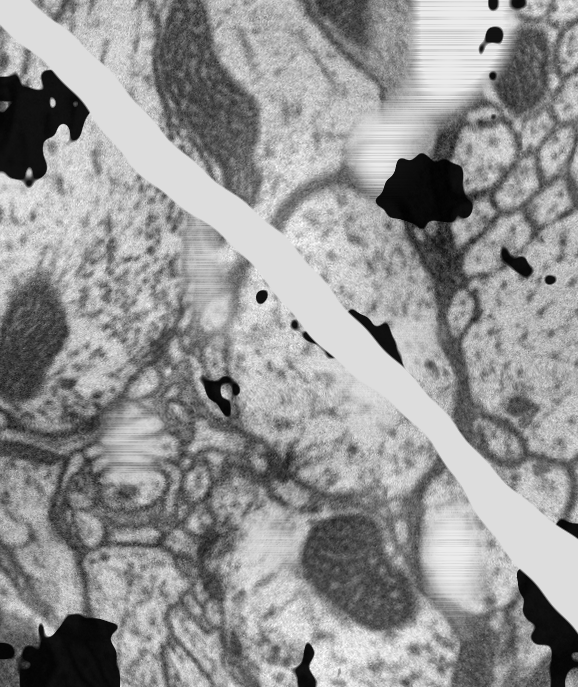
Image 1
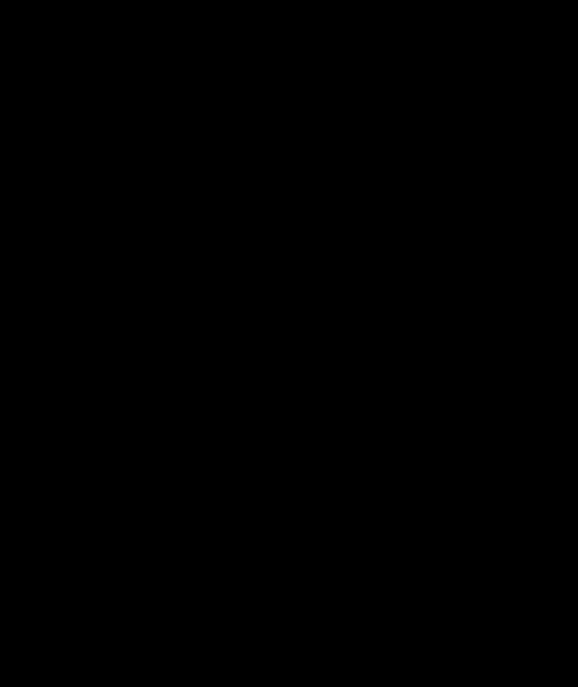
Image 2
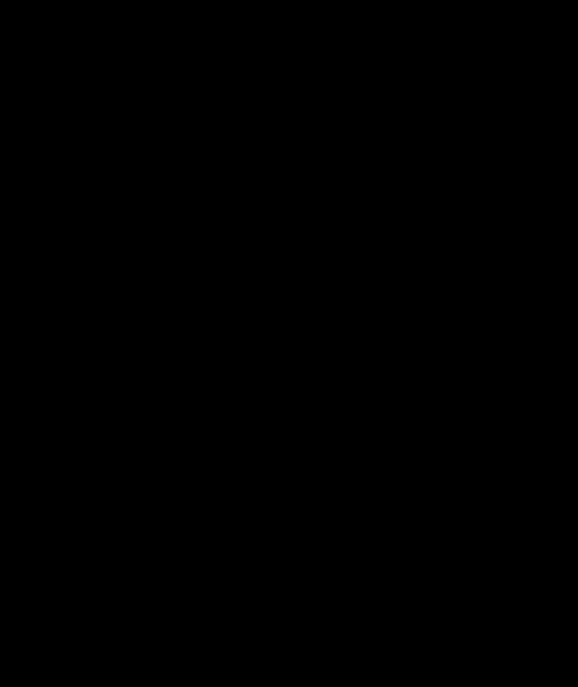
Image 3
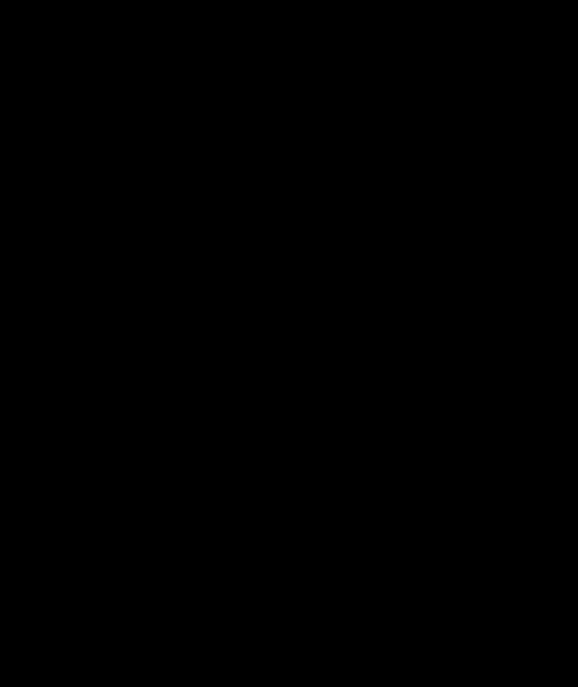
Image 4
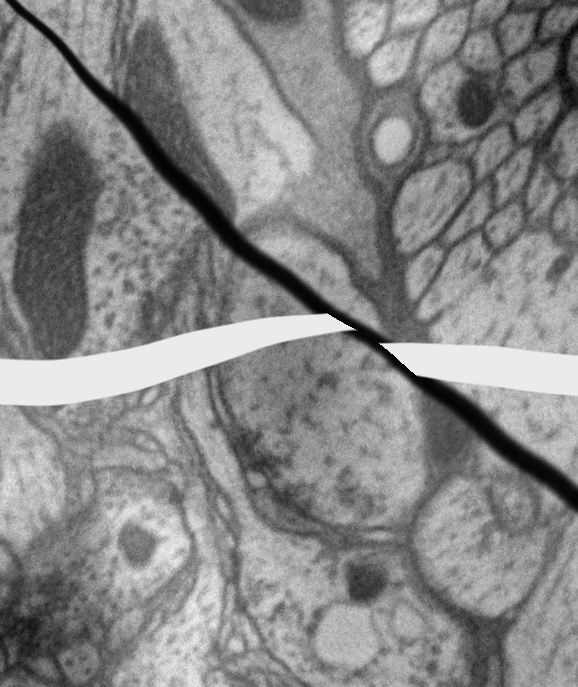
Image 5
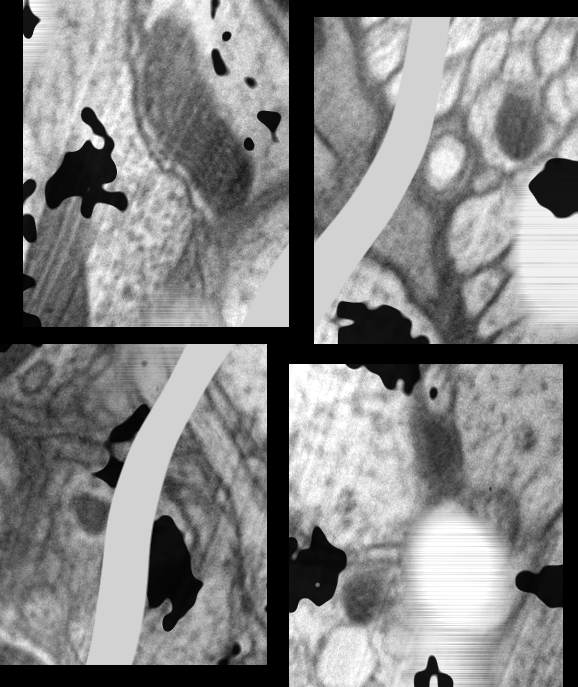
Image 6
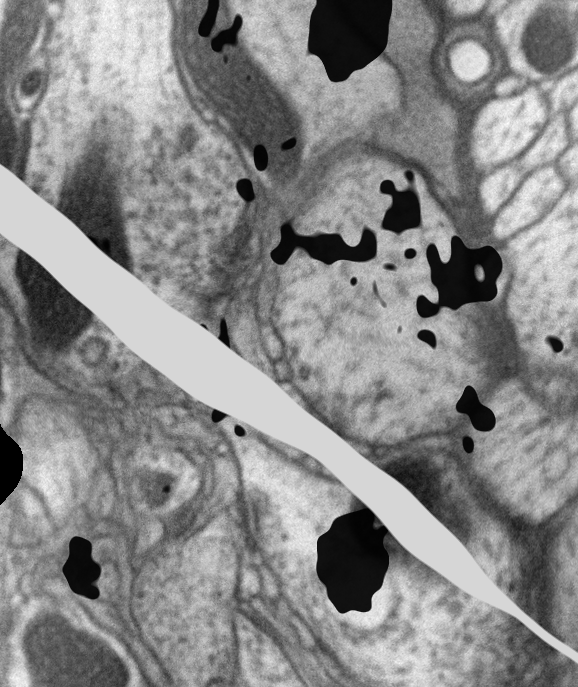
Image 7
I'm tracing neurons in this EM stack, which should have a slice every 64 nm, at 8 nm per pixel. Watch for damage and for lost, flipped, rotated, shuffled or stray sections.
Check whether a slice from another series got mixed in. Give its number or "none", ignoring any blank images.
none

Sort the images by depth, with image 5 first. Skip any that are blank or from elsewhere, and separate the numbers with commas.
5, 6, 7, 1

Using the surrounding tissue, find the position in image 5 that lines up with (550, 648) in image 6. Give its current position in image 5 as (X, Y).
(572, 626)

